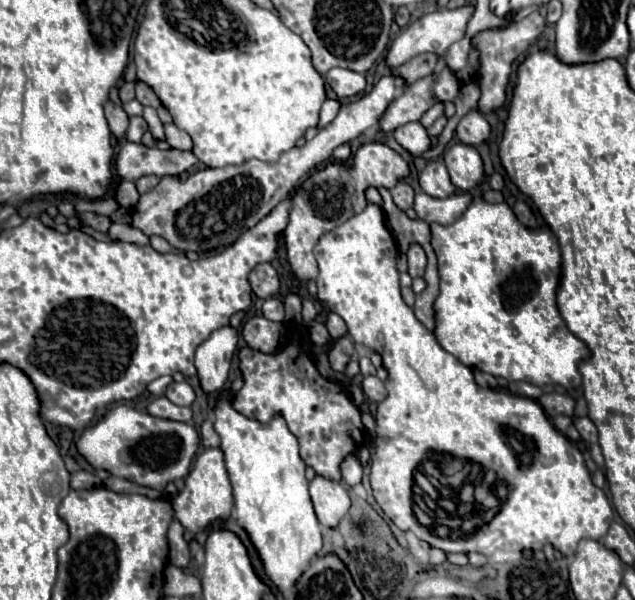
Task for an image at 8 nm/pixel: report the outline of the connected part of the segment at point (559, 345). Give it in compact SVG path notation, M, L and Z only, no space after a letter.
M475 196L471 206L467 208L467 212L453 224L449 226L441 226L441 224L431 224L431 246L437 254L437 264L439 264L439 296L433 304L435 310L435 336L437 342L451 352L455 358L459 358L465 366L475 368L475 370L483 370L495 378L507 378L507 380L525 380L531 382L535 386L545 386L545 384L559 384L563 388L579 388L581 386L581 374L579 374L579 364L591 358L591 350L587 348L587 344L583 340L579 340L565 324L565 320L559 314L557 308L557 286L559 286L559 278L561 278L561 250L557 244L555 234L551 232L551 228L527 228L523 226L517 216L513 214L513 210L505 204L489 204L485 202L481 196Z

